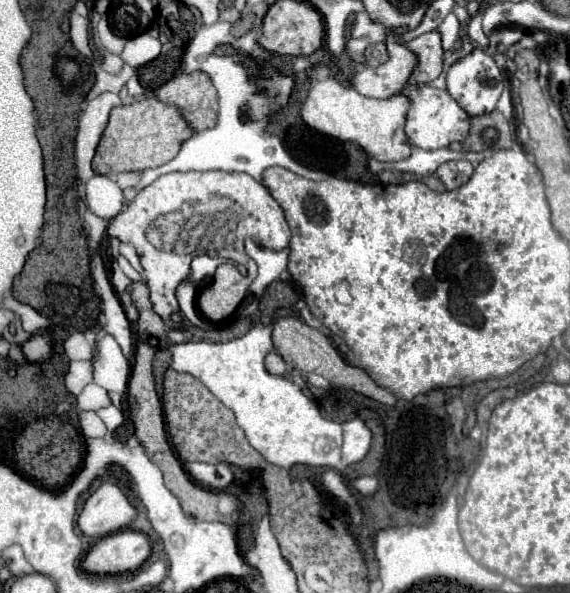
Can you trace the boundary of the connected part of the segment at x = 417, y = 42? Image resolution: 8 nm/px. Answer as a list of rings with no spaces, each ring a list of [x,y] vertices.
[[[432,30],[430,34],[422,34],[412,42],[408,42],[406,46],[418,56],[418,66],[412,72],[408,84],[428,84],[440,76],[444,68],[444,48],[438,30]]]

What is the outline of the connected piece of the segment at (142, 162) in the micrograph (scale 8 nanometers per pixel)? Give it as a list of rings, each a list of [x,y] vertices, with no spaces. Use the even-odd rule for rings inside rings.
[[[154,96],[128,106],[118,106],[110,114],[110,122],[98,144],[92,168],[96,174],[120,174],[130,170],[142,172],[146,168],[156,168],[174,158],[182,142],[190,136],[194,136],[194,130],[190,130],[190,124],[182,118],[182,110],[160,102]]]

